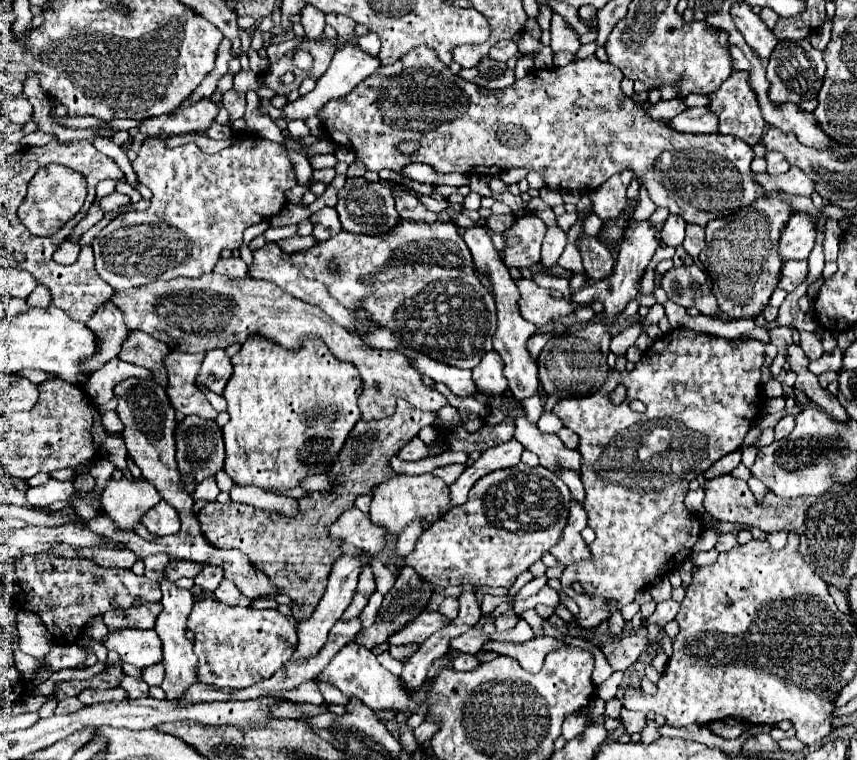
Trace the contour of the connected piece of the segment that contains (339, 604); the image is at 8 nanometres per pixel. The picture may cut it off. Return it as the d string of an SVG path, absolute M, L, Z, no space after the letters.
M363 552L359 558L349 558L349 556L341 556L339 562L335 562L335 568L331 570L331 578L329 578L329 584L327 584L327 590L321 598L321 602L317 604L315 612L301 620L301 618L295 618L297 620L297 634L299 634L299 646L293 654L293 660L307 660L311 656L315 656L323 646L325 646L325 640L327 640L327 634L329 630L333 628L333 624L343 616L343 612L347 610L347 606L351 604L351 598L353 594L357 592L357 580L359 580L359 574L363 570L363 560L369 558L371 554Z

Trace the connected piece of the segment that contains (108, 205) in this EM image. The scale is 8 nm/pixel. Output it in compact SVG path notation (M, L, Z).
M113 192L113 194L109 194L109 196L105 196L105 198L99 200L99 204L101 204L101 208L103 208L105 212L109 212L111 208L123 206L123 204L127 204L127 202L129 202L129 196L119 194L119 192Z

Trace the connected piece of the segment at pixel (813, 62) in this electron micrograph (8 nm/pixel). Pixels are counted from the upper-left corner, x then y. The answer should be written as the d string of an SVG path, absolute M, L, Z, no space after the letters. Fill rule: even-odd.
M807 38L795 40L795 42L781 40L767 62L767 78L771 82L771 100L775 104L783 104L783 102L799 104L801 100L813 100L817 98L819 86L823 84L823 74L825 74L823 54L815 50Z

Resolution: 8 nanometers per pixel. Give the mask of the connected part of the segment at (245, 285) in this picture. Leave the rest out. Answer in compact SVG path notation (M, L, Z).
M203 274L201 278L175 278L171 282L151 282L145 286L137 286L125 292L113 292L113 296L109 298L123 314L127 328L131 330L141 330L161 342L165 342L171 350L183 350L183 352L205 352L205 350L213 350L213 348L227 348L231 344L243 344L249 336L259 334L265 336L273 342L279 342L283 348L299 348L305 336L319 336L321 340L325 340L325 344L329 346L329 350L339 356L343 362L351 362L363 380L363 392L359 398L359 408L365 420L381 420L391 416L396 409L395 398L405 398L407 402L411 402L415 408L421 410L431 410L431 412L439 412L443 406L447 406L447 400L443 394L439 394L437 390L429 388L423 384L419 372L415 368L411 368L411 364L407 362L407 358L403 358L401 354L395 352L387 352L387 350L367 350L367 346L359 346L359 338L351 338L351 334L335 324L327 314L323 314L323 310L301 302L297 298L291 298L291 294L283 292L279 286L271 284L271 282L259 282L255 278L227 278L223 274Z

